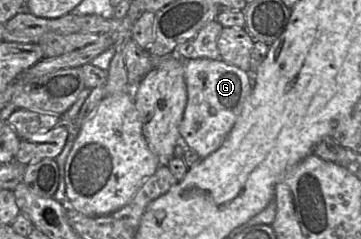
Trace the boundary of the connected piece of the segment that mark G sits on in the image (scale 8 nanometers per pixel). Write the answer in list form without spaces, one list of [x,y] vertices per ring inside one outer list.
[[[199,58],[183,61],[187,103],[179,126],[181,140],[197,152],[200,159],[217,151],[240,116],[251,93],[251,73],[220,60]]]

